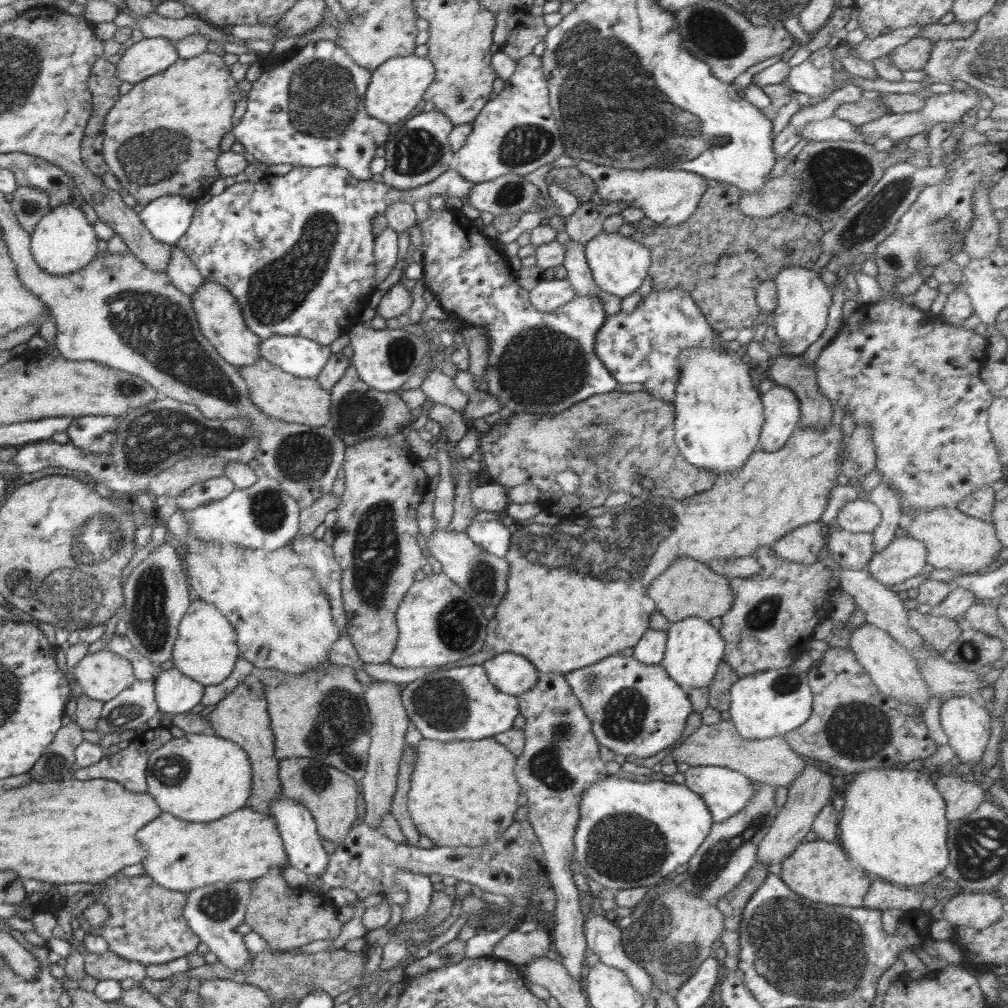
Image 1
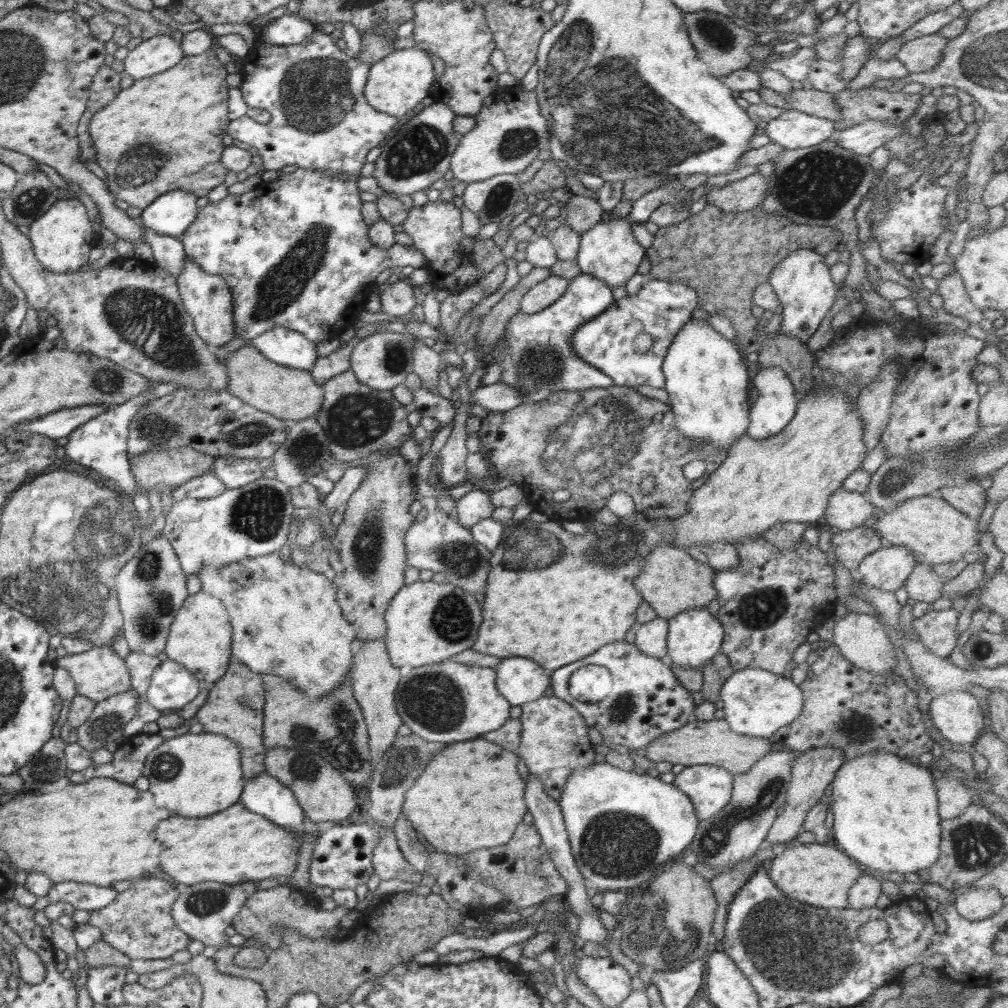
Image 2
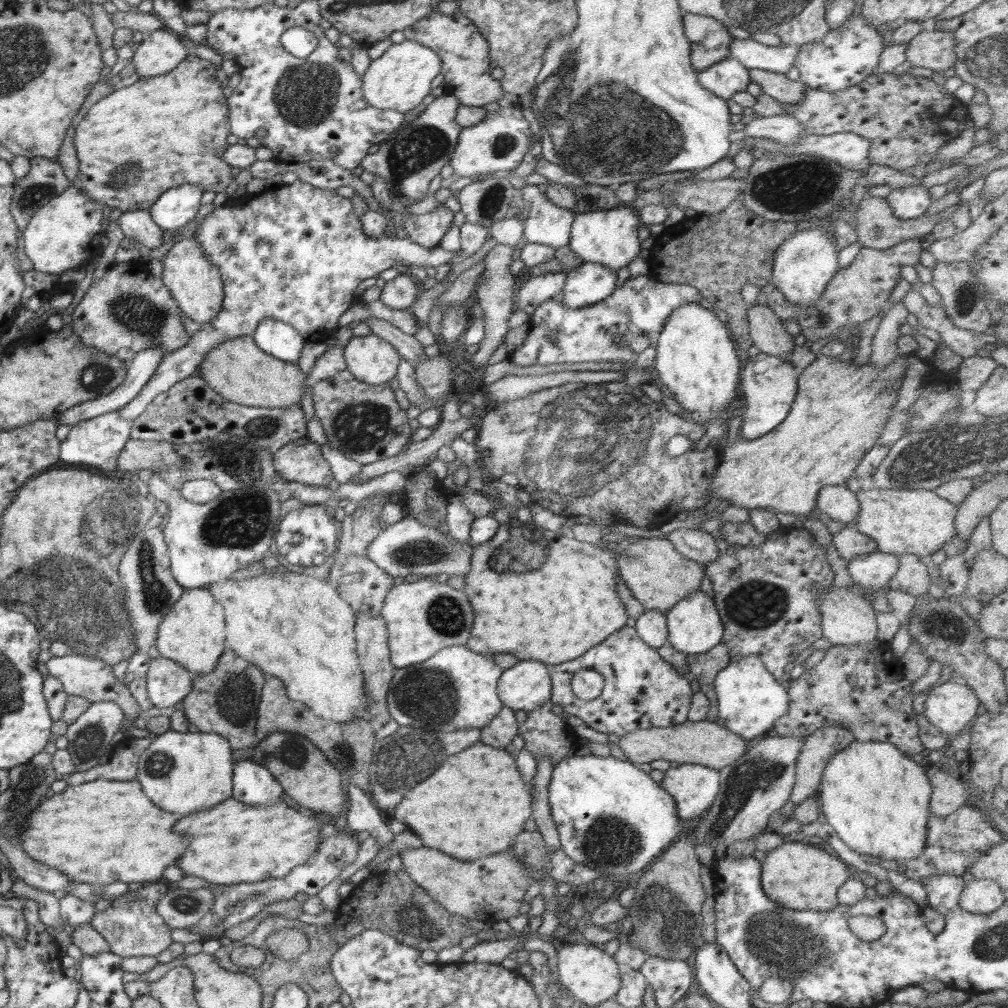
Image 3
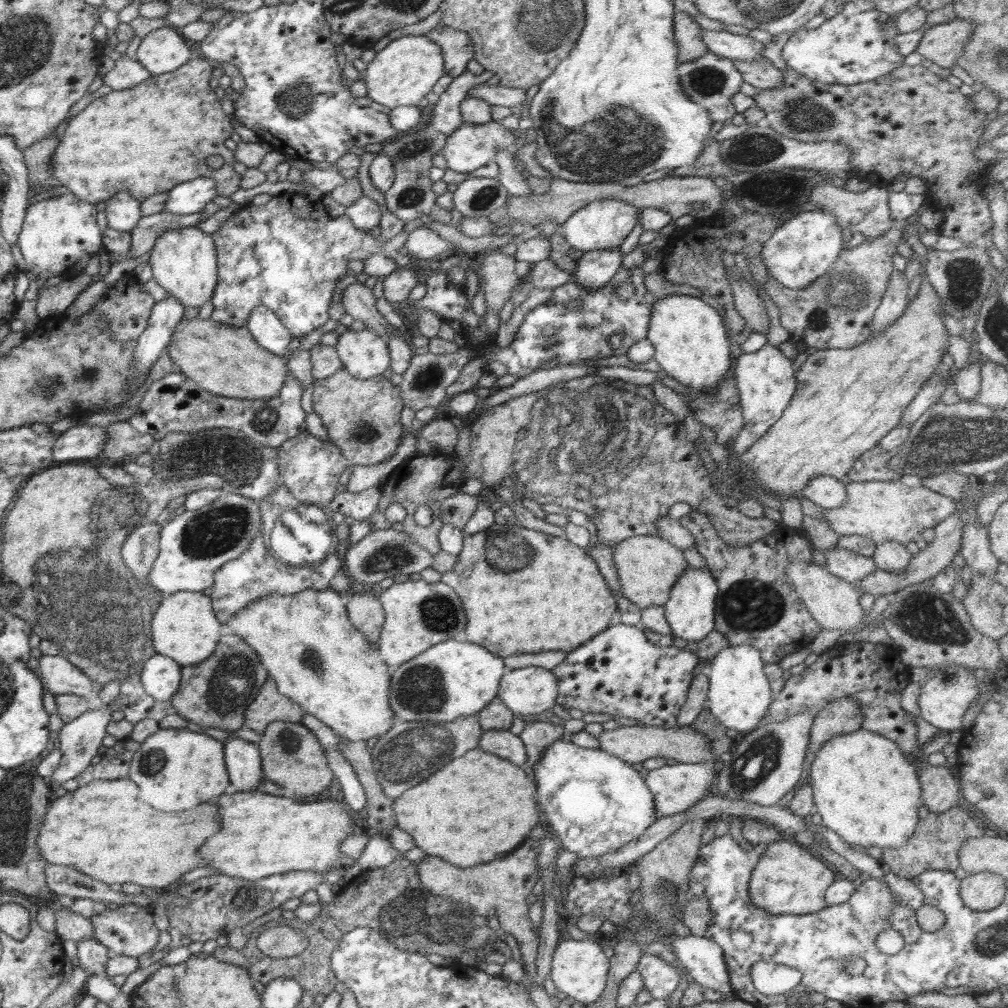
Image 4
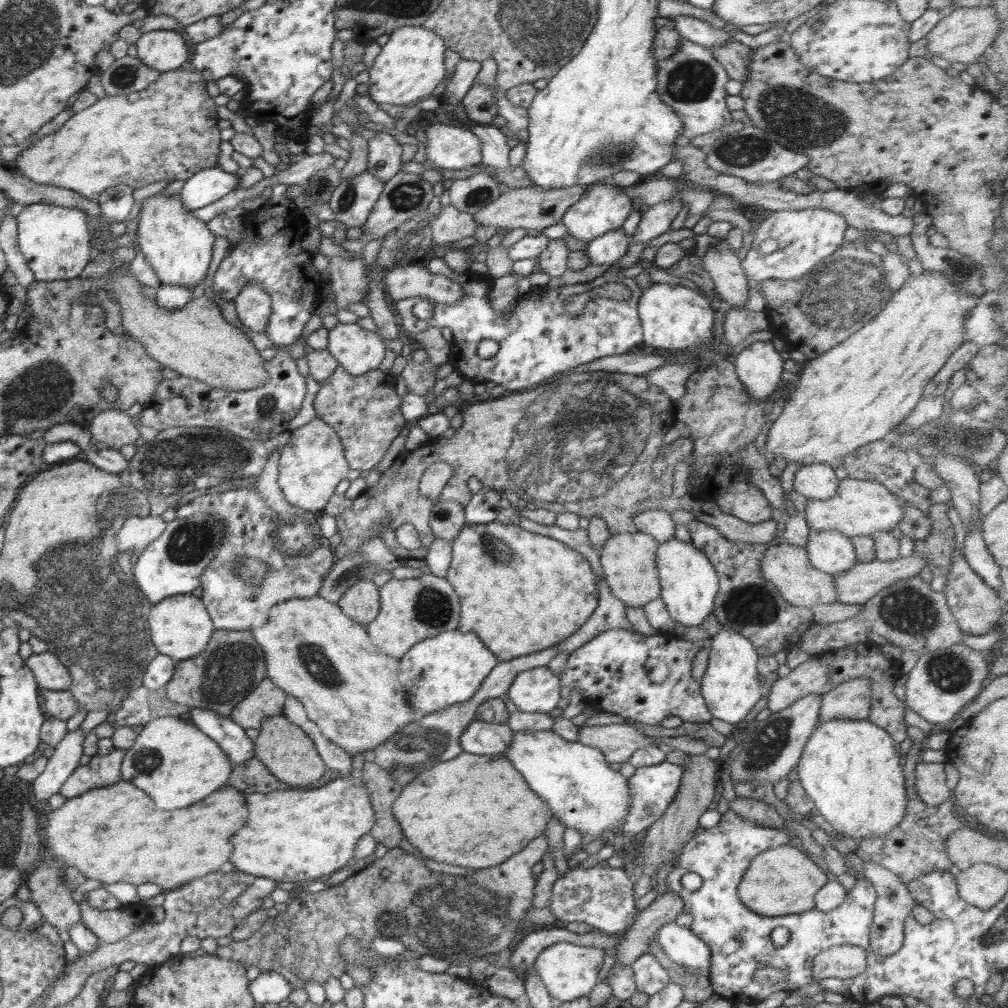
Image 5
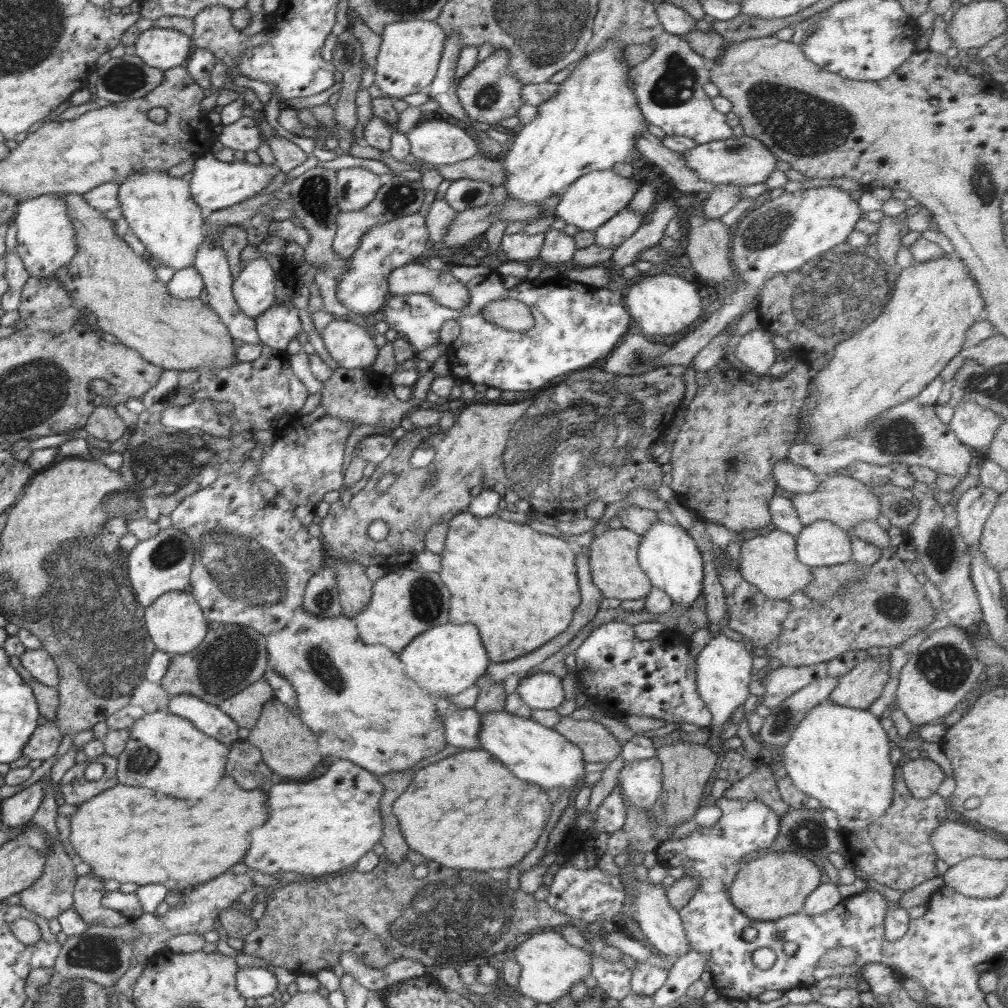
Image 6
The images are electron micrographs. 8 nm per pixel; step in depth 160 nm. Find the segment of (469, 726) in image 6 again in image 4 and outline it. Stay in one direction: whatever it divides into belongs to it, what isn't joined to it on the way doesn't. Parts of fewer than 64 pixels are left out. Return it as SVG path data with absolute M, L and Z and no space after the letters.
M509 729L501 731L483 730L478 747L484 752L494 753L496 756L509 760L519 767L524 767L527 761L527 752L523 740Z

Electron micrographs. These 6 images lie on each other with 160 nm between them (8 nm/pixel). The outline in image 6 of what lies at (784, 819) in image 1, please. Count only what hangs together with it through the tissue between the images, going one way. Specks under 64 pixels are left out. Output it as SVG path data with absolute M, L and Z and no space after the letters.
M870 657L868 660L860 662L851 672L838 678L836 688L830 693L828 699L845 707L867 710L882 694L885 684L893 678L892 669L893 666L887 662Z

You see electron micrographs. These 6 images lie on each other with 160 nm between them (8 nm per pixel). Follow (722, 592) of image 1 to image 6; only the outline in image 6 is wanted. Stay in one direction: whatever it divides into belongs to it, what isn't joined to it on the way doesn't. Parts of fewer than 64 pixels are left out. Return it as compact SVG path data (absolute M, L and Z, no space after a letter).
M623 527L617 530L607 529L606 532L592 539L589 566L592 581L600 589L602 597L622 601L638 600L650 594L652 582L640 568L640 561L638 561L640 542L642 542L642 536Z

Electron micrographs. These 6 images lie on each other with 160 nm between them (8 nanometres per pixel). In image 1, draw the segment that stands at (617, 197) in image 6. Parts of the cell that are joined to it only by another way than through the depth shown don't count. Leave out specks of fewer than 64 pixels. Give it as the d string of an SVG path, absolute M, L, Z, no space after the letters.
M599 232L592 240L584 244L585 257L591 270L593 281L602 290L620 297L635 293L648 275L651 254L648 248L630 237L618 233Z

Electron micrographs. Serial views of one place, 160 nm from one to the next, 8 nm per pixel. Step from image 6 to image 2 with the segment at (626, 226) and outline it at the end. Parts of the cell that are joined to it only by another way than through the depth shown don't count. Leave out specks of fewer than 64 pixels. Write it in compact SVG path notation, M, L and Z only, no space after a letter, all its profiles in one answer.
M581 272L571 279L566 292L554 304L534 314L518 311L507 323L502 338L502 340L508 342L508 345L505 348L505 344L501 344L502 346L498 348L498 351L500 351L498 357L494 359L504 370L500 381L519 390L524 402L528 403L540 403L541 400L549 399L550 395L560 391L581 391L587 388L608 388L614 385L614 381L609 376L582 360L571 348L572 333L580 328L584 322L594 320L598 314L604 312L613 299L612 288L603 280Z

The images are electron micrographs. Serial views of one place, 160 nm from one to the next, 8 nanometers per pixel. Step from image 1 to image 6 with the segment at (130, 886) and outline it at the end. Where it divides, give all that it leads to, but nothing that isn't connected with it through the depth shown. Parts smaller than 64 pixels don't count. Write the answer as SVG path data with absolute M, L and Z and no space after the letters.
M88 873L77 876L73 892L73 909L84 922L92 926L115 927L133 922L134 920L124 916L120 911L106 908L101 904L105 891L103 880L96 880Z

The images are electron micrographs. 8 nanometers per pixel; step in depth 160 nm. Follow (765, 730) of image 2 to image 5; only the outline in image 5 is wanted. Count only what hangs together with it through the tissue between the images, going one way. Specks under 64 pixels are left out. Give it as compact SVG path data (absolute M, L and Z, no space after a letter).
M721 623L721 627L716 636L712 637L712 644L709 647L709 664L706 672L701 680L701 693L704 697L706 706L710 714L714 718L733 724L744 725L748 720L747 714L754 708L758 700L763 698L766 691L763 688L762 676L757 671L757 664L759 659L758 653L750 640L744 638L734 627L731 625Z

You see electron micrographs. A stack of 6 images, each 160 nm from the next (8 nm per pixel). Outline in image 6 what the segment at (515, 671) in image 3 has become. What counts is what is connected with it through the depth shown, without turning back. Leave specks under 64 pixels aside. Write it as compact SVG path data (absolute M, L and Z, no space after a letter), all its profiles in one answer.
M528 672L524 677L519 677L518 691L519 697L524 704L536 710L555 710L564 702L564 689L562 681L556 675L547 672Z

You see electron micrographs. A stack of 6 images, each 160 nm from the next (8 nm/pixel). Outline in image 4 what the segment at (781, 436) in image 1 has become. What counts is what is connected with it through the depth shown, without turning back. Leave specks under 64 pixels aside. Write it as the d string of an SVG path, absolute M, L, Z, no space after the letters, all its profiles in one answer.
M768 342L757 351L743 353L736 358L734 374L744 424L730 446L733 467L738 464L738 458L782 416L797 387L793 361Z

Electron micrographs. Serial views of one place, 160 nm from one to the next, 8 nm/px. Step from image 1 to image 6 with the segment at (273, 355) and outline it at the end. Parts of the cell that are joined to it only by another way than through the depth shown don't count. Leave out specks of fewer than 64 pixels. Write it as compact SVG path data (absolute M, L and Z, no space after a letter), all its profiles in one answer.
M259 257L250 261L233 280L231 289L234 300L246 316L256 320L276 303L276 278L272 265L264 257Z

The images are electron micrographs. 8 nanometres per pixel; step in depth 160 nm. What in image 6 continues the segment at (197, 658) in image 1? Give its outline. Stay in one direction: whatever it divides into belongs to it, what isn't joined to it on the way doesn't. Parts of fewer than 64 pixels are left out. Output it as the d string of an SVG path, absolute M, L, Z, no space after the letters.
M166 592L162 594L151 606L145 609L145 627L153 640L155 647L169 655L187 654L204 640L208 632L208 619L203 615L202 609L191 594L186 592Z

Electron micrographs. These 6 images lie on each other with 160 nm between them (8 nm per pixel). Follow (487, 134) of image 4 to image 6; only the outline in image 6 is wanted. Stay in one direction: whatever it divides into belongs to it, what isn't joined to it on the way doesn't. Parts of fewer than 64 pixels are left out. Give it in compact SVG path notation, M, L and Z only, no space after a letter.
M425 119L420 126L417 125L405 135L408 137L411 146L410 154L420 163L451 165L472 158L480 152L478 140L471 132L436 119Z

